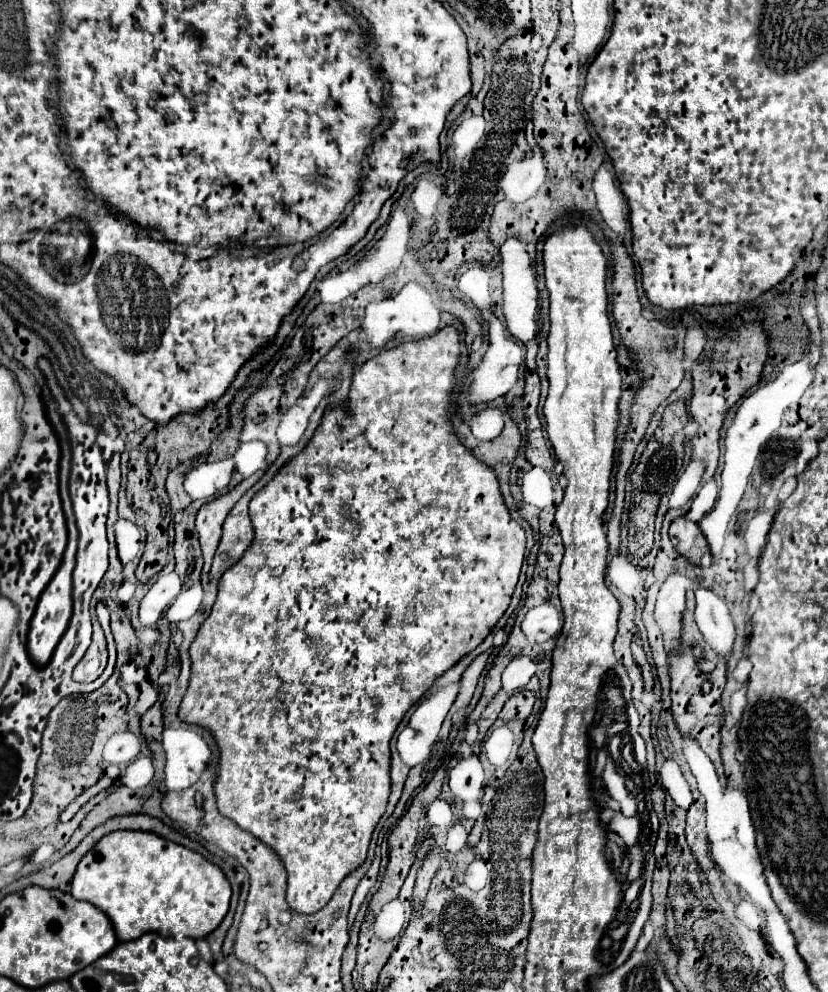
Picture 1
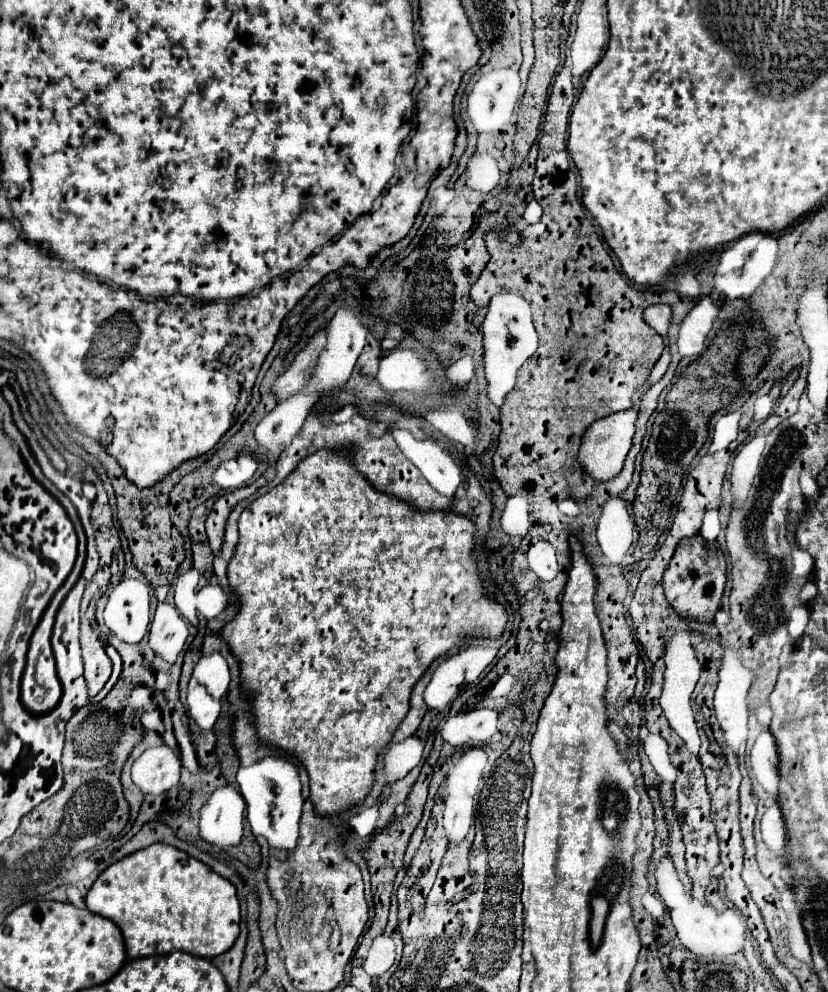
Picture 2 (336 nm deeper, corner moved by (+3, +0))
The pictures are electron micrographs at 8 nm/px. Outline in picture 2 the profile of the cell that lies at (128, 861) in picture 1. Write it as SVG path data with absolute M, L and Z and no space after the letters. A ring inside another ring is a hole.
M152 844L108 866L86 896L90 912L112 920L124 936L130 960L188 952L210 960L230 950L240 934L240 902L230 880L186 852Z

